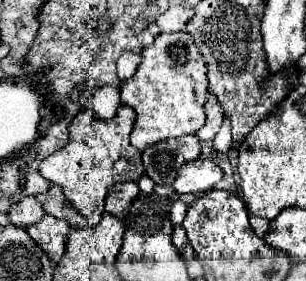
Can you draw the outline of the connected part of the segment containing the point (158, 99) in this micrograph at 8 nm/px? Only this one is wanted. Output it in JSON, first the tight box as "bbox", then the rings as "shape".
{"bbox":[121,31,207,151],"shape":[[[185,31],[161,33],[153,45],[143,49],[141,57],[137,73],[121,85],[121,103],[137,113],[131,145],[143,151],[159,141],[197,133],[207,119],[207,67],[193,37]]]}

